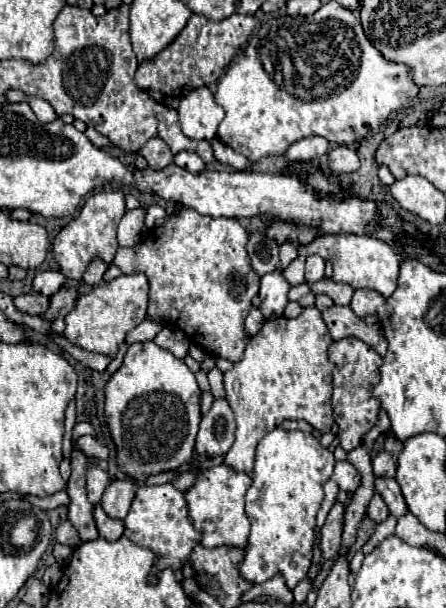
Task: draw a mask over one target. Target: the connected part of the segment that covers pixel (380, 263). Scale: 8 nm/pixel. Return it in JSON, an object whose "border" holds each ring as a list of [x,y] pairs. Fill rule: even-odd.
{"border":[[[319,235],[307,245],[297,247],[297,259],[289,263],[289,267],[283,269],[283,277],[289,281],[289,285],[299,285],[305,281],[303,277],[303,265],[307,255],[320,254],[320,256],[332,264],[333,274],[331,280],[339,283],[347,283],[353,289],[369,287],[379,291],[381,295],[389,297],[397,287],[399,277],[399,253],[383,243],[381,239],[371,239],[367,235]]]}

